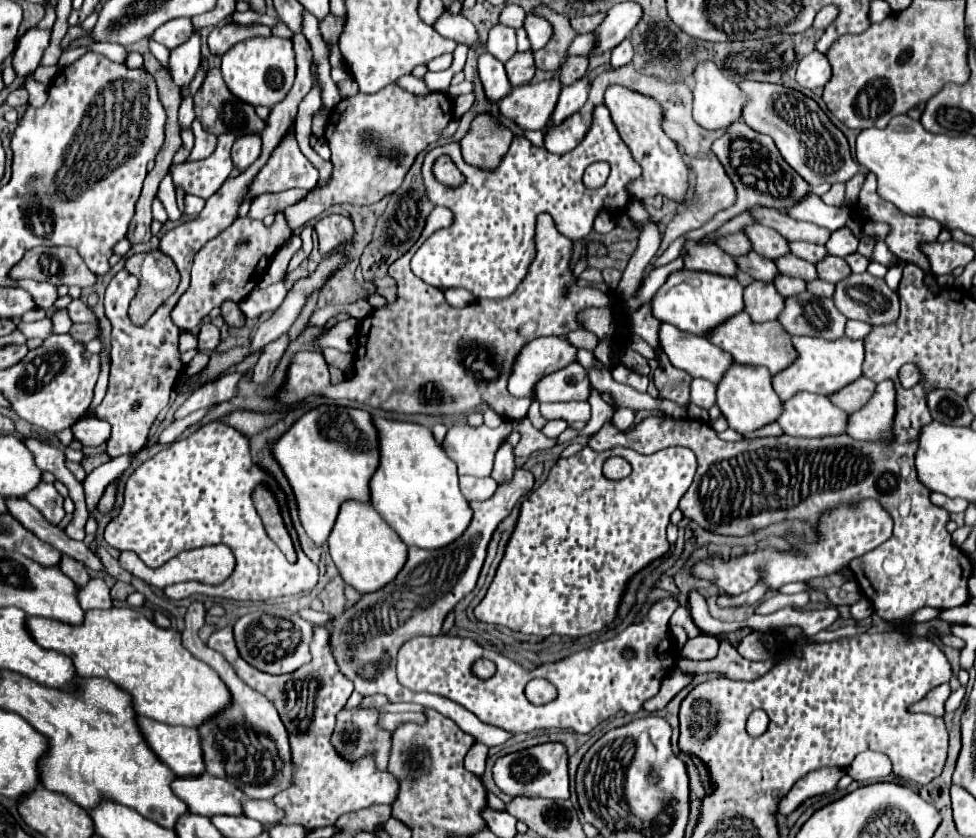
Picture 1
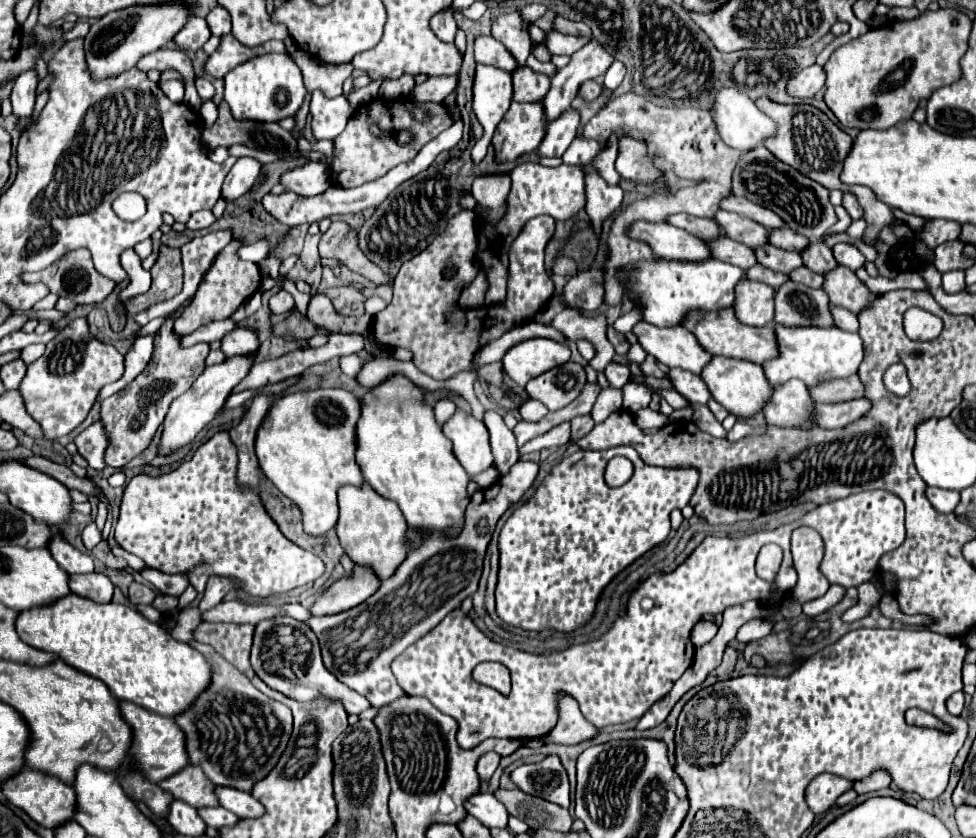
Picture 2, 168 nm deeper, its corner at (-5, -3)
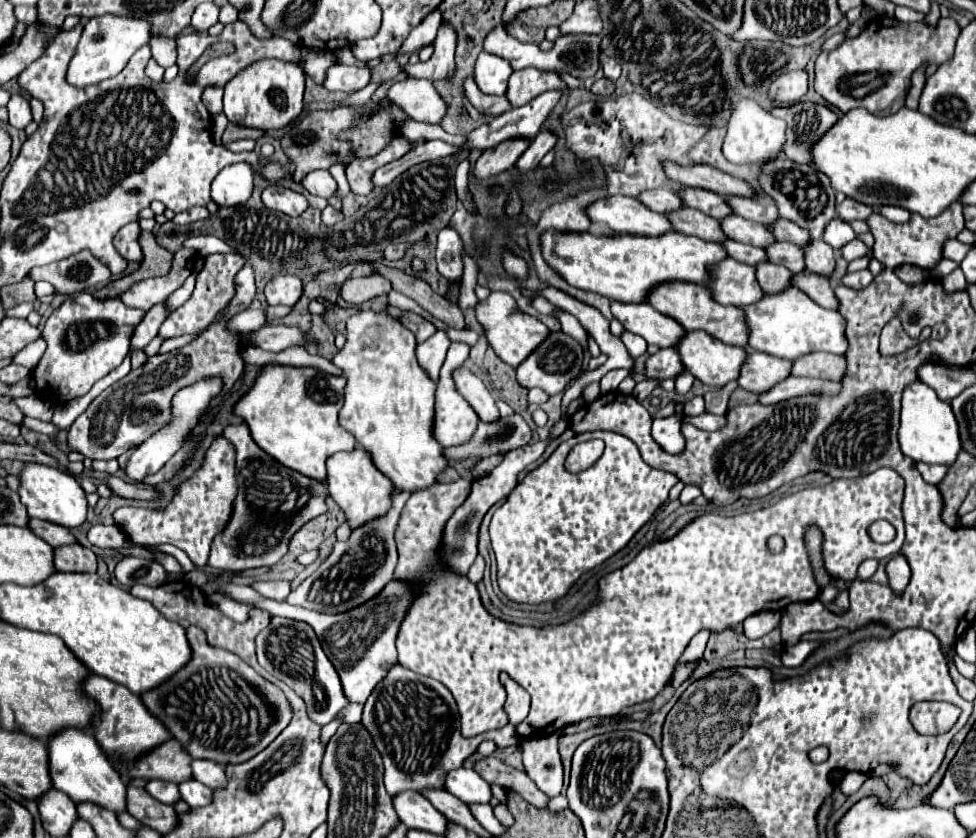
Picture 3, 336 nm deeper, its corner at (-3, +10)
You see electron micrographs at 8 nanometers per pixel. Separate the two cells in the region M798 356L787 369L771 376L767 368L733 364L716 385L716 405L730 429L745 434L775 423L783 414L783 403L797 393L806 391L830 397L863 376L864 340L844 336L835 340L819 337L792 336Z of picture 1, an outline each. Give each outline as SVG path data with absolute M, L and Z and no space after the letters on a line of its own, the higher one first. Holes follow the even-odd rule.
M792 336L792 344L798 353L796 361L772 376L773 390L781 401L788 401L802 391L828 398L863 376L864 340L853 340L847 336L835 340Z
M739 363L733 364L723 374L723 379L716 385L716 405L727 420L730 429L745 434L758 431L769 423L775 423L783 414L784 401L781 401L772 387L771 372L760 366L747 366Z

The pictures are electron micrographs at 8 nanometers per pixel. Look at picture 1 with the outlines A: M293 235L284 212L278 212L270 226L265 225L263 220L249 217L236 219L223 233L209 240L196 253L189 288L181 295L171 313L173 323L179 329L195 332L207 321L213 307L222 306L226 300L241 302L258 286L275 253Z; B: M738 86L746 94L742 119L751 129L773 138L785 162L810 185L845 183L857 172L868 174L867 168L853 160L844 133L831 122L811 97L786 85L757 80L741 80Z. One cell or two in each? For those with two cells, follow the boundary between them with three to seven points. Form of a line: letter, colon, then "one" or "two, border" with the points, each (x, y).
A: one
B: one

